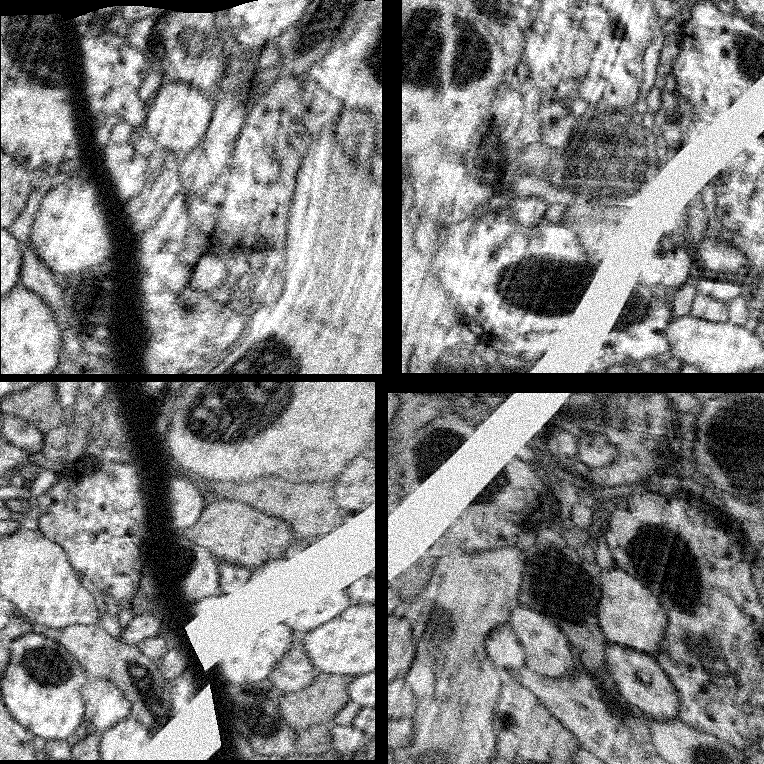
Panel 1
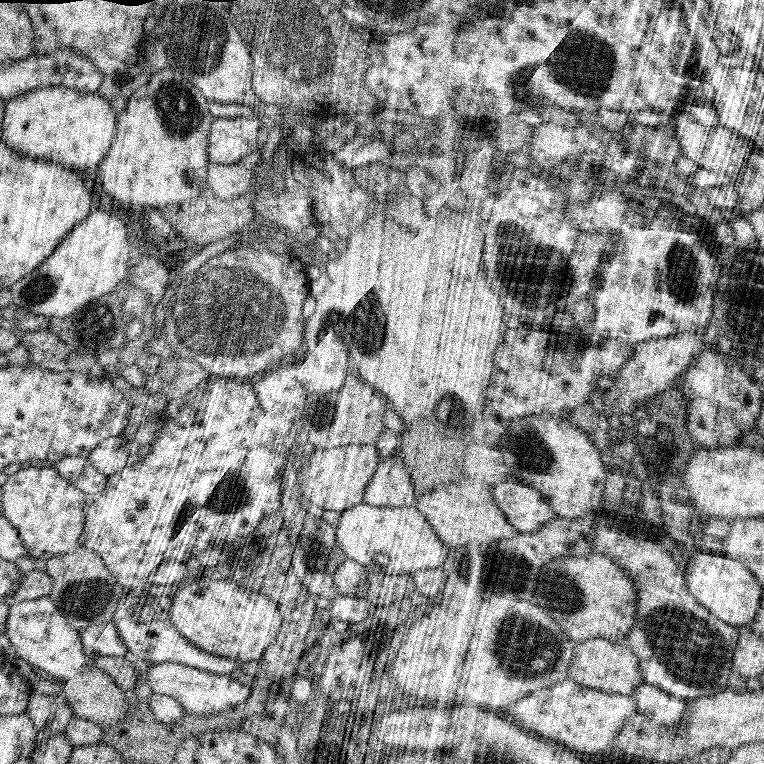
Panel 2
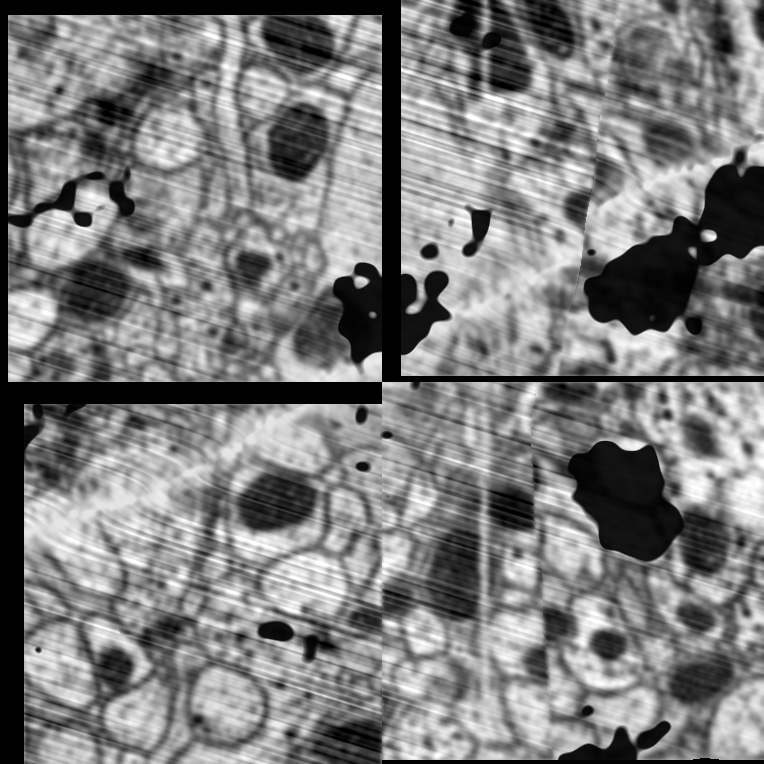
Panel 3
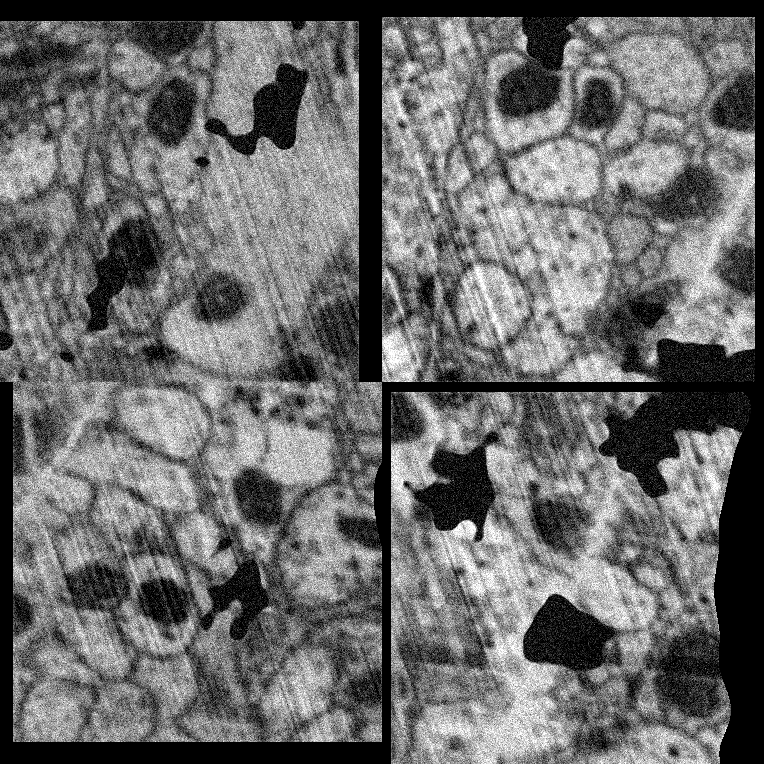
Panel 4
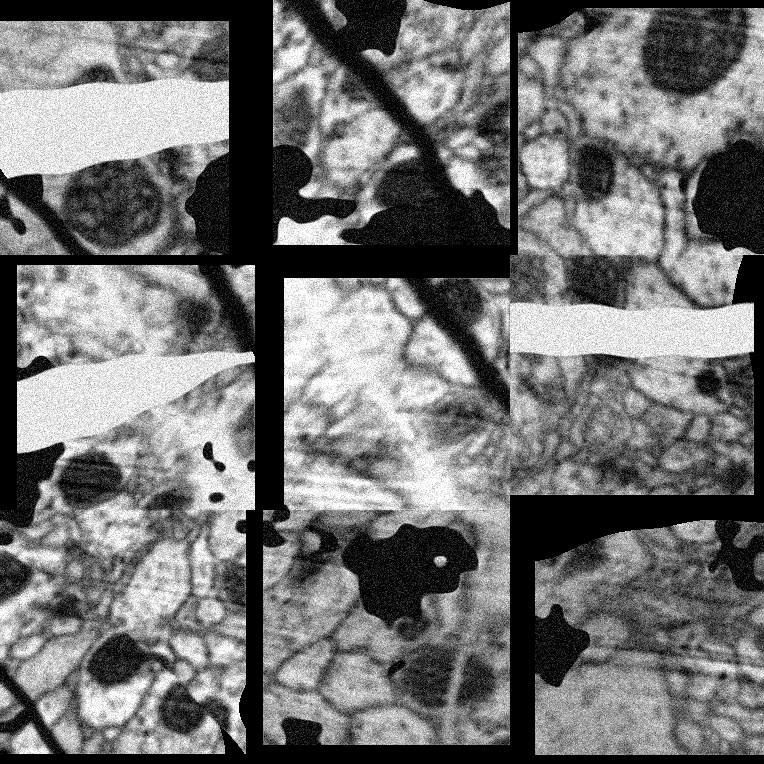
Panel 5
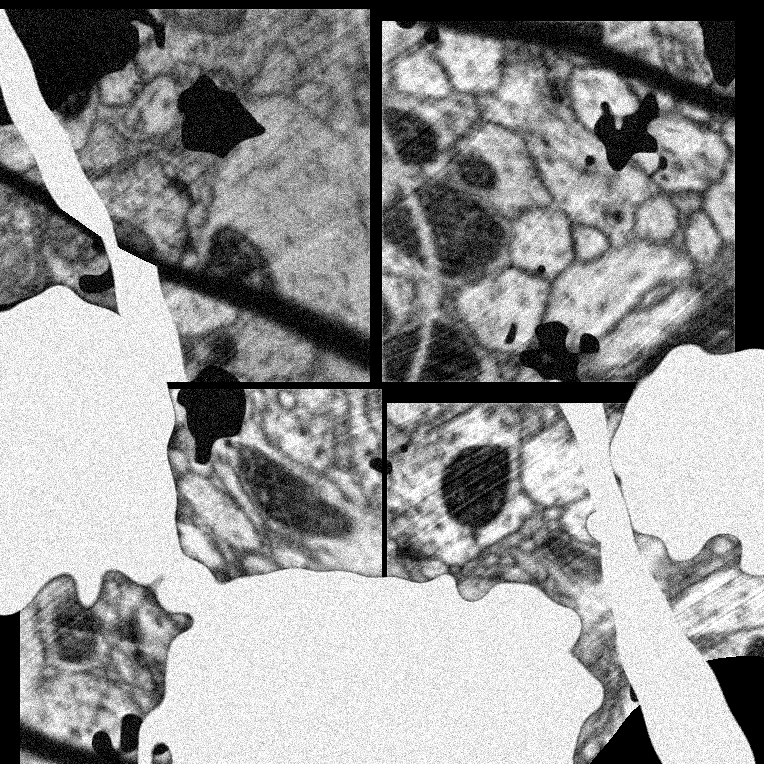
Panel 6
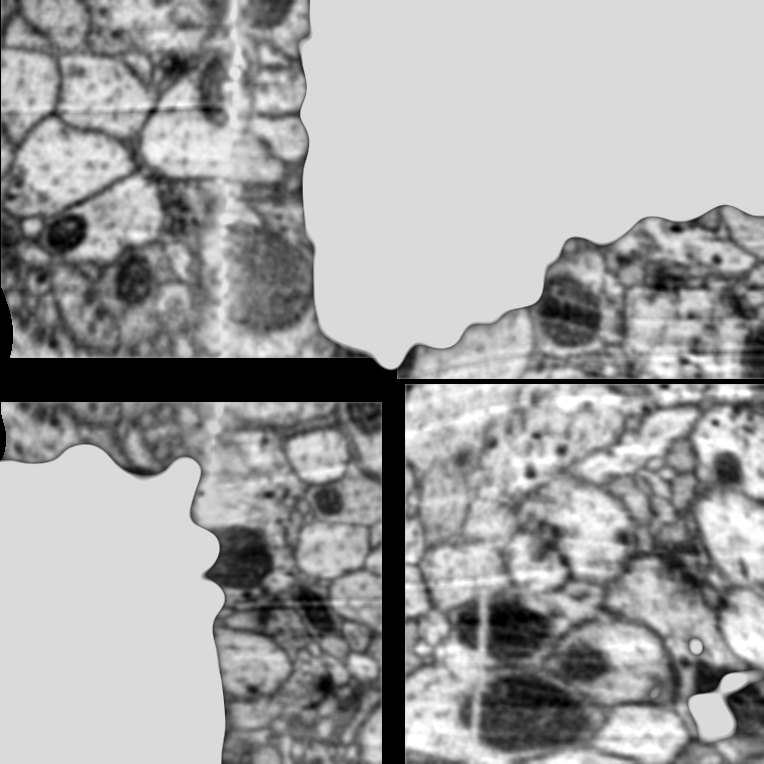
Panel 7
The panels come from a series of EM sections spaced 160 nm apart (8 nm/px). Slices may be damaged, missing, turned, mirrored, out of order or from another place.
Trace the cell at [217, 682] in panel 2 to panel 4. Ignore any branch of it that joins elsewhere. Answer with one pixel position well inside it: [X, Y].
[397, 358]

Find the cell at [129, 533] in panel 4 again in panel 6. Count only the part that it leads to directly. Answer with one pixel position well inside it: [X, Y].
[469, 41]

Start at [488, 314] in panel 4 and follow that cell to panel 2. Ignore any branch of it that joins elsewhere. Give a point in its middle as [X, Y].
[237, 623]

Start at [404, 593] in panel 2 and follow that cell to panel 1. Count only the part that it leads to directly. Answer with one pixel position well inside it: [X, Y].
[310, 706]

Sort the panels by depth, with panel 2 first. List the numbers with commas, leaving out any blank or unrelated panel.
2, 7, 6, 5, 1, 3, 4

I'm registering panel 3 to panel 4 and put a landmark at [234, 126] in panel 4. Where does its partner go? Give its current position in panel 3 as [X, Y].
[354, 158]

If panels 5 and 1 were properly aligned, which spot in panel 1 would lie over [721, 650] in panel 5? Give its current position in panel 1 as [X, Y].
[245, 165]

